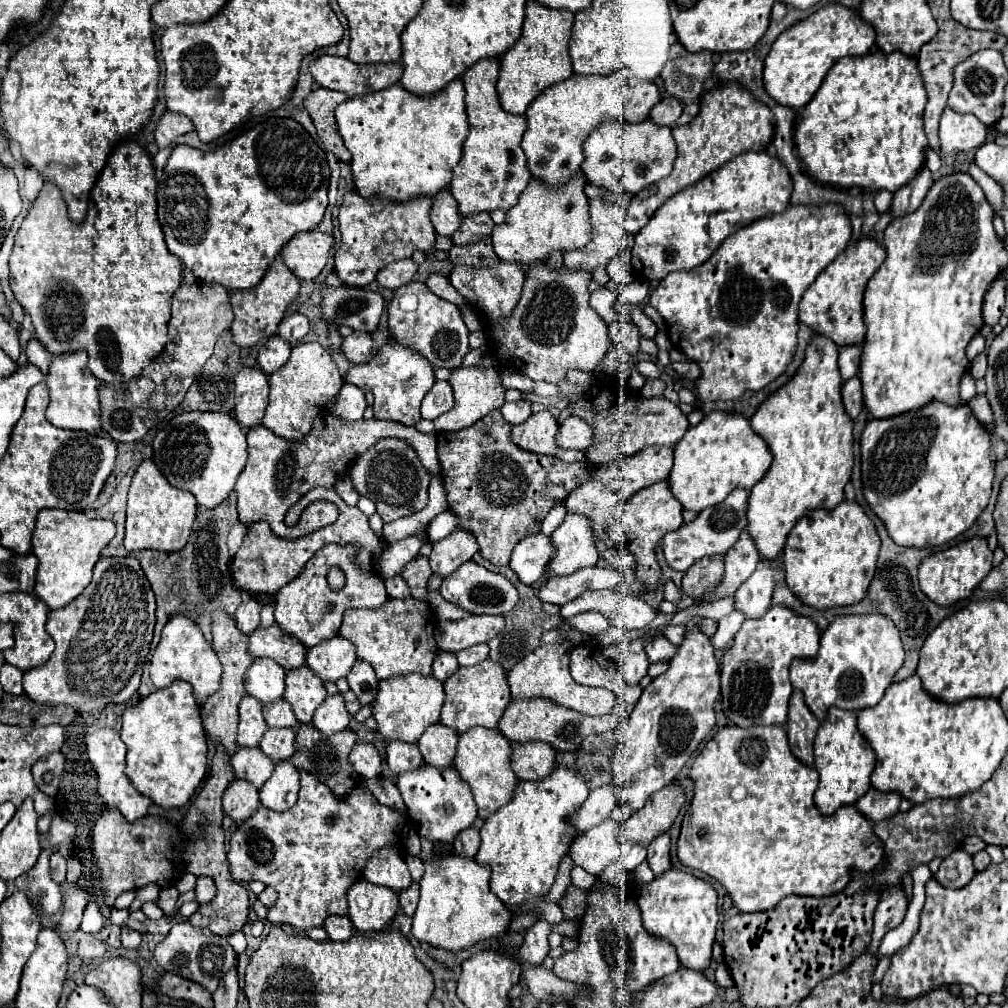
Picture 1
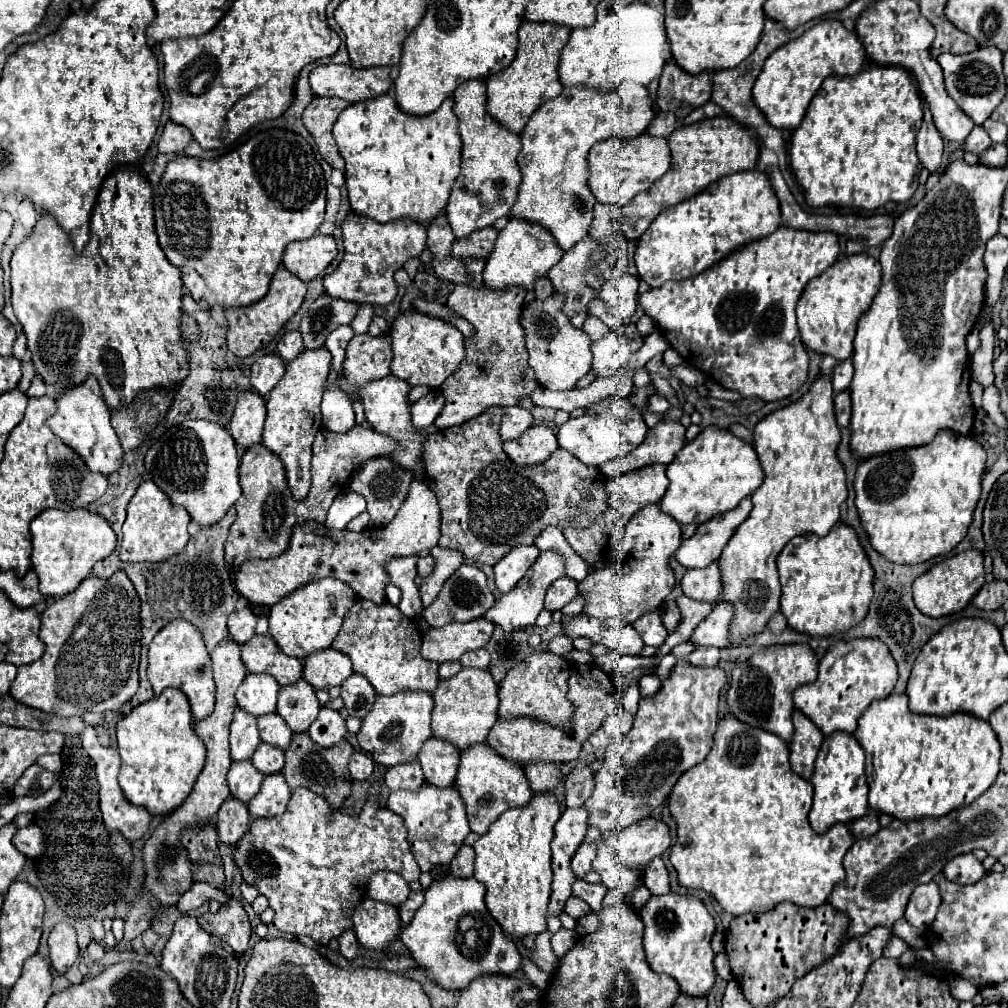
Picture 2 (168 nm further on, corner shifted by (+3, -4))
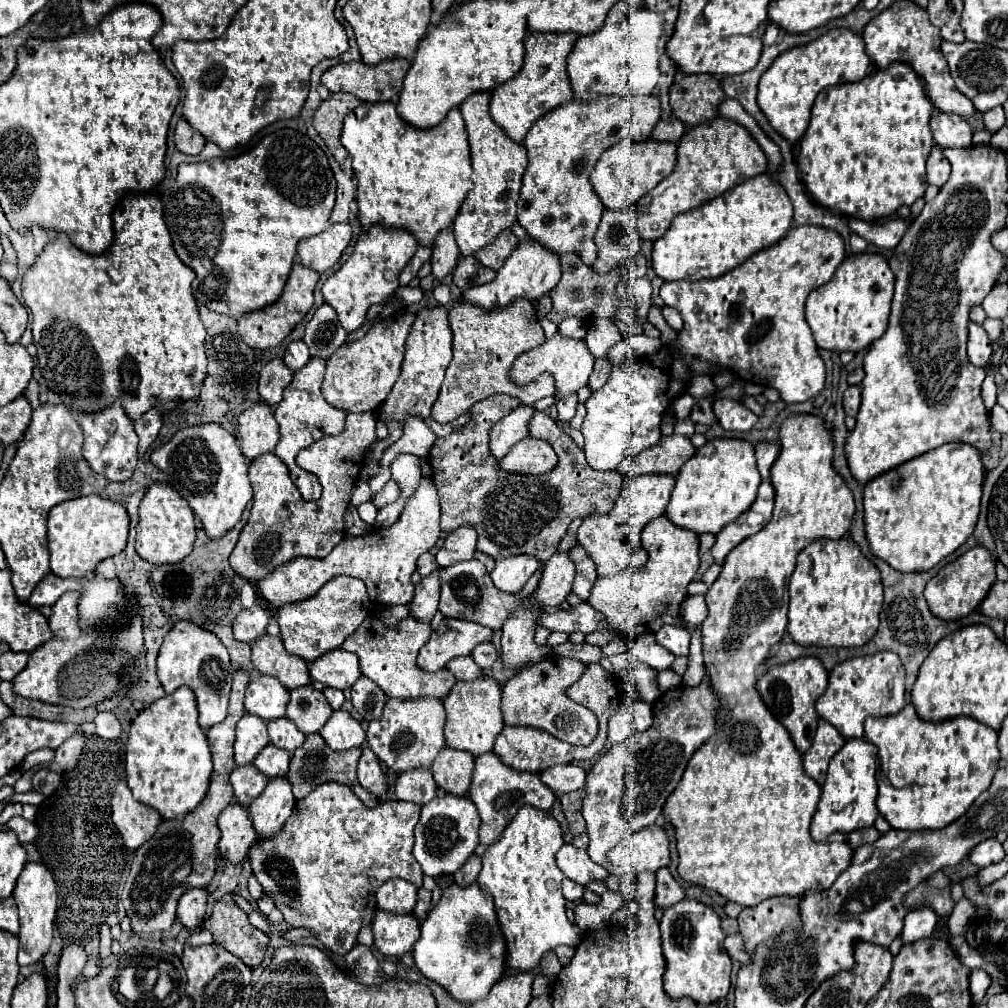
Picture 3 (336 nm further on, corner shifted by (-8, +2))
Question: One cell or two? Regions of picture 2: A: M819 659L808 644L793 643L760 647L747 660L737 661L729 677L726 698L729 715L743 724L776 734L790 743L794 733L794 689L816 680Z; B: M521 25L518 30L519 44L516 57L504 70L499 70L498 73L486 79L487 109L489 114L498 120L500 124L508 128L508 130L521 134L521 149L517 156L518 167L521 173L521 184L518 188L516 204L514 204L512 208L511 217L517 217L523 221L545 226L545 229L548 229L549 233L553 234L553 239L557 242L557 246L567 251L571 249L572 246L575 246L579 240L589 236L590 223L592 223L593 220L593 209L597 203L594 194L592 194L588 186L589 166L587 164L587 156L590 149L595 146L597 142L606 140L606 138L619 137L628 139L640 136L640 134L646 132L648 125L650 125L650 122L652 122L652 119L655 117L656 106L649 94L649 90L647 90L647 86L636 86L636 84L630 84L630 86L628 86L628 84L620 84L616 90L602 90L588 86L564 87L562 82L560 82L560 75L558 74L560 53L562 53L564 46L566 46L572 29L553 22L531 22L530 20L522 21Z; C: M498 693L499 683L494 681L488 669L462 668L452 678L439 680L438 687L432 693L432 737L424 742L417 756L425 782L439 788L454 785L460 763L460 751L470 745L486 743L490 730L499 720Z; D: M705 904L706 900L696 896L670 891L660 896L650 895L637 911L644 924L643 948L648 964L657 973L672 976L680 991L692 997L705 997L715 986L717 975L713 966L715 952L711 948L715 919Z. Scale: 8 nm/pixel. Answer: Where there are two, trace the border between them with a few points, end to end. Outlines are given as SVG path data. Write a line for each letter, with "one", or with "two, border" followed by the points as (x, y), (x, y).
A: one
B: two, border (565, 87), (558, 95), (544, 101), (531, 114), (521, 129), (521, 133)
C: two, border (432, 735), (447, 739), (460, 750)
D: one

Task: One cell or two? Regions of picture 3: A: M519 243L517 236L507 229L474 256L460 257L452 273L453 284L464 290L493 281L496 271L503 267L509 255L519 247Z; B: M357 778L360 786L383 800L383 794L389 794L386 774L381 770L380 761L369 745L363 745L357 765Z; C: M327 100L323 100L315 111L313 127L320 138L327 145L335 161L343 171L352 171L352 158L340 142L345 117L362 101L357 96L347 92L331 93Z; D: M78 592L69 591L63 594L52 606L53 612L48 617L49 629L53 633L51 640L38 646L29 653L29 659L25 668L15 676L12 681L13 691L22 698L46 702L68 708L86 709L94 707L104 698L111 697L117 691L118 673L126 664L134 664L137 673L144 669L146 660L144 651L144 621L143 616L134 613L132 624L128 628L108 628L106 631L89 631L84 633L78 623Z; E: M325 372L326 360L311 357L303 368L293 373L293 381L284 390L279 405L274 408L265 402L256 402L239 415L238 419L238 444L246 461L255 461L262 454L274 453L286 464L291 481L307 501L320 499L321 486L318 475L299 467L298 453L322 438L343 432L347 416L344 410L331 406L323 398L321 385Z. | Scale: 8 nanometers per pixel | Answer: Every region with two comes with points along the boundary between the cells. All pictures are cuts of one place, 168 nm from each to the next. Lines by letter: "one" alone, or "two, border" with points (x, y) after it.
A: two, border (473, 257), (484, 265), (495, 271)
B: one
C: one
D: one
E: two, border (275, 408), (273, 410), (273, 417), (278, 427), (279, 436), (273, 450), (274, 452)

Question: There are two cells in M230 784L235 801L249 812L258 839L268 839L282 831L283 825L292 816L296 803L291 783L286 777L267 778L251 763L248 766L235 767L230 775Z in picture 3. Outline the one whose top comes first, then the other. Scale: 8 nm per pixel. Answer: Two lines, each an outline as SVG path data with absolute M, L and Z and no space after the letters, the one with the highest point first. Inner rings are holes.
M253 764L235 767L230 775L230 784L233 787L234 799L237 803L248 808L255 798L263 792L270 778L261 774Z
M286 777L270 779L259 797L246 808L258 839L268 839L282 831L295 803L291 783Z

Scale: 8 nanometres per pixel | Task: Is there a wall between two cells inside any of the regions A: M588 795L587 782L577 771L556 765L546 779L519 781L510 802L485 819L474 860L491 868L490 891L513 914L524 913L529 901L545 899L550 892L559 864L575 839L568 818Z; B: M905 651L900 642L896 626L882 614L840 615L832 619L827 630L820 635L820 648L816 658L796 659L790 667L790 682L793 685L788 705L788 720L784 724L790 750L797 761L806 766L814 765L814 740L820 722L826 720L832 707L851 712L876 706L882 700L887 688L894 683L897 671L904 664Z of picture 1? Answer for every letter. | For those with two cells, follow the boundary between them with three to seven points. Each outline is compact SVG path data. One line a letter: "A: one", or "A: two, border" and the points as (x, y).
A: one
B: two, border (794, 689), (796, 688), (802, 694), (807, 708), (820, 721)

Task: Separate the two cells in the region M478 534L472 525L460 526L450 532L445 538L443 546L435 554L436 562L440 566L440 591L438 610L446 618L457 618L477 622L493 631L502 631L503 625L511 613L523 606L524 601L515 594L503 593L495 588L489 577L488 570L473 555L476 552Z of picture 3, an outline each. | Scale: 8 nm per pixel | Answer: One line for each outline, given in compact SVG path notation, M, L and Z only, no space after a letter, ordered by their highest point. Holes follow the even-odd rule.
M472 525L460 526L450 532L445 538L443 546L435 554L436 562L440 568L452 566L461 561L474 560L478 534Z
M476 559L461 561L440 569L440 591L438 610L446 618L457 618L477 622L493 631L502 631L511 613L523 606L524 601L515 594L503 593L495 588L488 570Z

